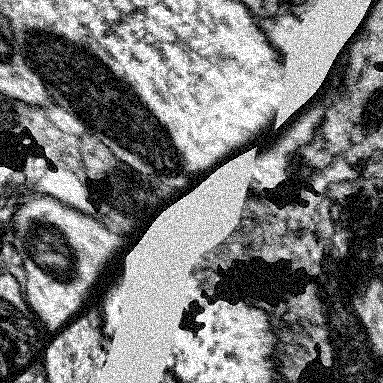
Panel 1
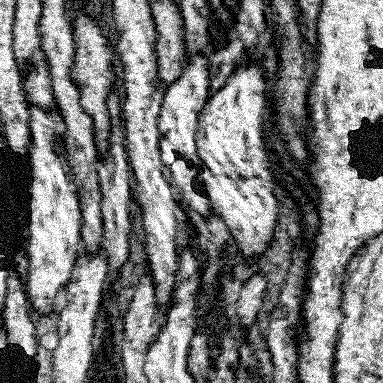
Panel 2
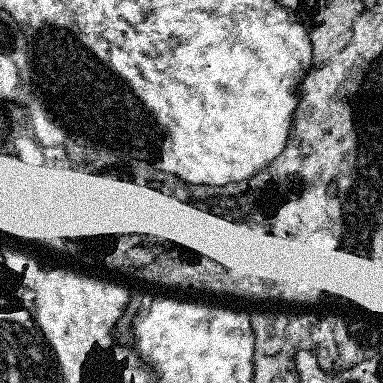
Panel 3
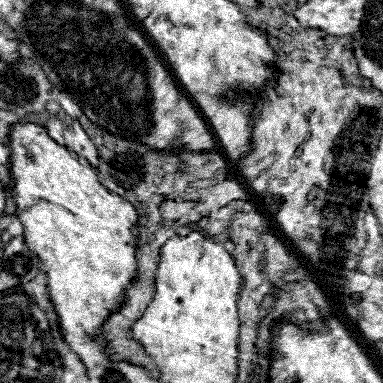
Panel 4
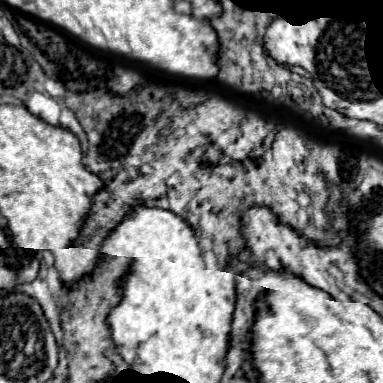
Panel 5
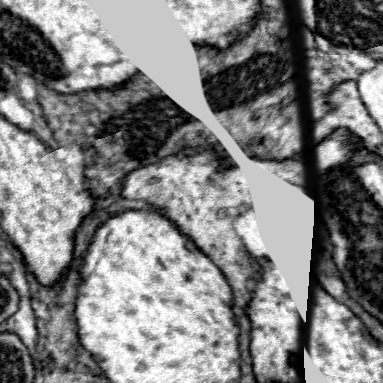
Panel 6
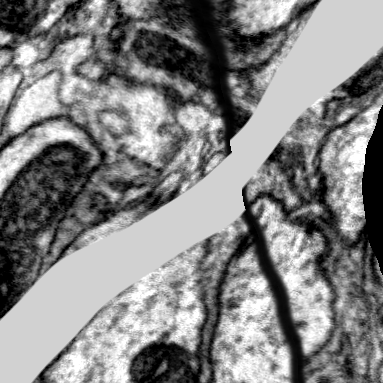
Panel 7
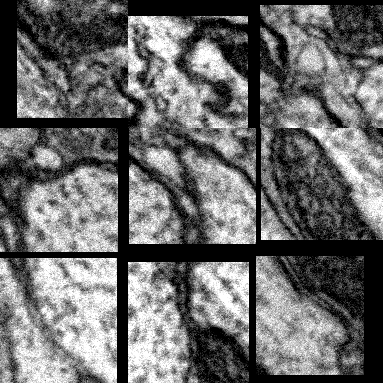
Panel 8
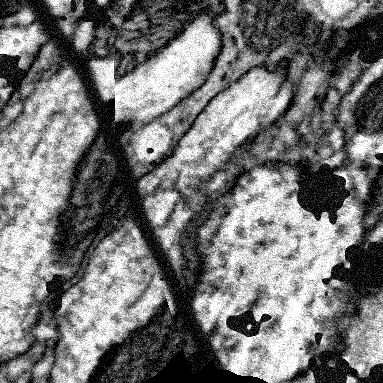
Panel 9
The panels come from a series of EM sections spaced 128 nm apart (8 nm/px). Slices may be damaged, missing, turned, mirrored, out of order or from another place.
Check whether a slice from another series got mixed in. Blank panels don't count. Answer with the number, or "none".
2

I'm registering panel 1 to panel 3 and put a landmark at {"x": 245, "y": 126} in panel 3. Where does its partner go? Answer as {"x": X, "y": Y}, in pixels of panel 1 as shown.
{"x": 234, "y": 132}

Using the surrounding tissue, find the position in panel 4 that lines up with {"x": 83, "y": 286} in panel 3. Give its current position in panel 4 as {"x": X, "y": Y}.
{"x": 109, "y": 269}

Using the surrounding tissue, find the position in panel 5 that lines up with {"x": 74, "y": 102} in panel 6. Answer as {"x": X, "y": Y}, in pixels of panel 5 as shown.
{"x": 91, "y": 79}

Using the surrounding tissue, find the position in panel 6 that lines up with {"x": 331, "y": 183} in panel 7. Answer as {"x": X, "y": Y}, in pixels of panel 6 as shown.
{"x": 52, "y": 171}

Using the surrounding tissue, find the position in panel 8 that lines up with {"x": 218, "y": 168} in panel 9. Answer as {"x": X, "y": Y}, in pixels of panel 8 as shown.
{"x": 145, "y": 136}

